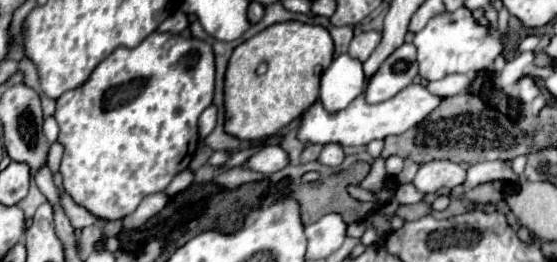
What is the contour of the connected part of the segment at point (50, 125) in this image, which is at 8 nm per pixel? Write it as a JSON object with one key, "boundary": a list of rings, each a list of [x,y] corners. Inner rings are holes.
{"boundary":[[[47,117],[47,119],[45,119],[45,123],[43,123],[43,135],[45,135],[45,139],[49,141],[49,145],[53,145],[53,143],[57,141],[59,127],[57,127],[55,117]]]}

